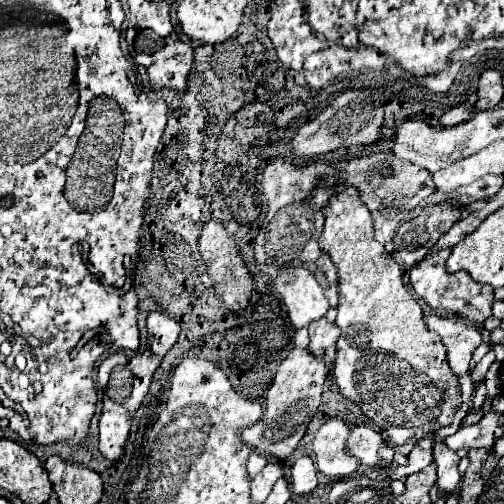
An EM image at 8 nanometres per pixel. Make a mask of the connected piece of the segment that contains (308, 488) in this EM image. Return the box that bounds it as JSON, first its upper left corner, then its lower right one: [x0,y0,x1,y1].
[291,457,317,495]

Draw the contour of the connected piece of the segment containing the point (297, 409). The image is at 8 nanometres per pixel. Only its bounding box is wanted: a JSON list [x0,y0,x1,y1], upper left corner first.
[241,349,323,459]

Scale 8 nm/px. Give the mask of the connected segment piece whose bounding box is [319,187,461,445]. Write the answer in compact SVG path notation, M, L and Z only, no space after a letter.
M347 187L345 191L333 195L331 201L329 201L329 205L323 209L323 215L325 215L325 229L323 229L323 233L321 233L319 243L321 243L321 249L323 249L325 253L329 253L331 261L333 261L333 263L337 265L337 269L339 269L339 293L341 293L341 299L345 299L345 301L339 301L339 315L337 315L337 321L335 321L335 323L339 325L339 329L341 329L341 337L339 337L339 341L337 341L337 361L335 361L335 369L333 369L335 381L345 381L345 385L341 387L343 393L357 393L357 395L353 395L353 397L367 397L367 383L371 383L371 377L375 377L375 379L379 381L379 393L381 393L381 429L389 435L387 439L389 439L391 443L395 443L395 445L403 445L407 439L415 439L415 441L419 443L421 439L431 437L435 431L439 431L439 429L443 429L443 427L451 425L453 415L455 415L457 409L461 407L461 385L459 385L459 381L457 381L457 375L451 371L451 367L449 367L449 363L447 363L445 345L441 343L441 339L439 339L437 333L433 333L433 331L427 329L427 325L425 325L425 321L423 321L423 311L421 311L421 307L419 307L419 301L417 301L417 297L415 297L413 293L409 293L409 289L407 289L407 285L405 285L405 281L403 281L403 269L393 261L393 257L385 251L385 247L383 247L379 241L375 241L373 217L371 217L371 213L369 213L369 209L365 207L365 203L361 201L359 191L357 191L355 187Z

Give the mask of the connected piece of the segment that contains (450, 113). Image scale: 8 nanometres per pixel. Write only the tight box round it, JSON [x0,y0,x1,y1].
[440,103,473,126]

